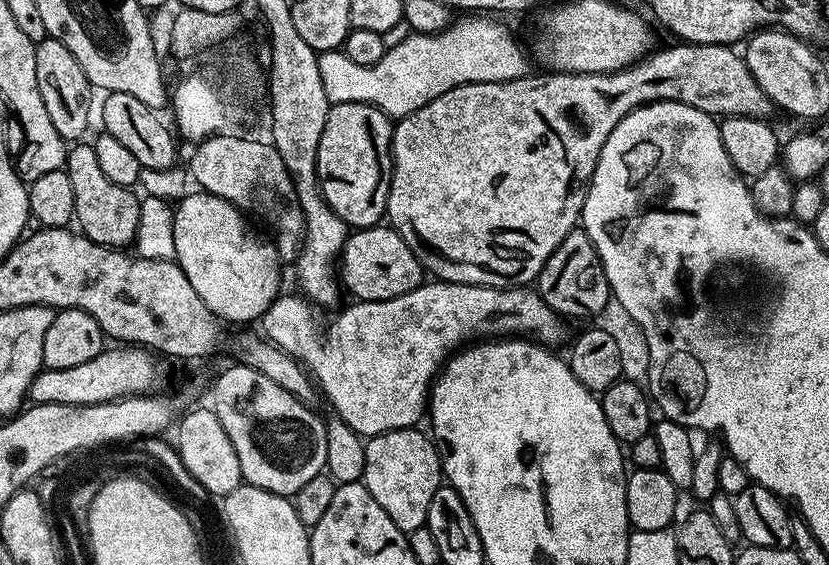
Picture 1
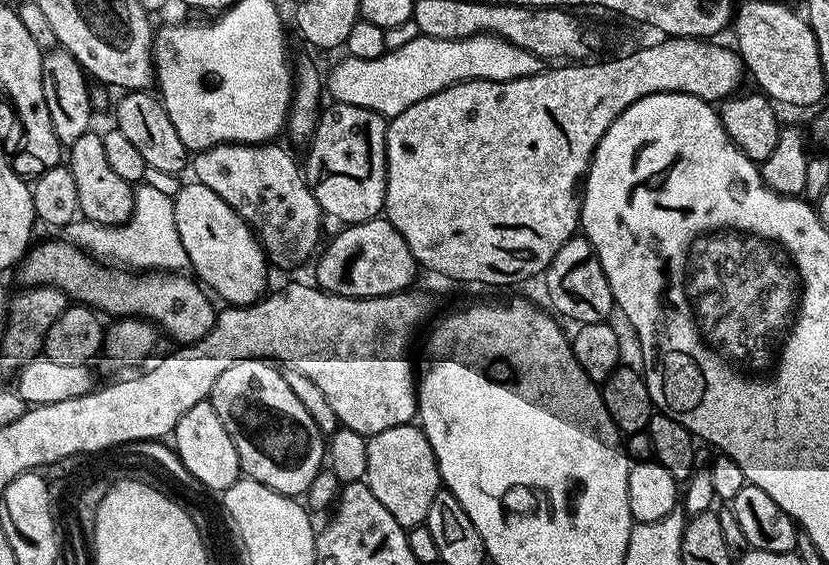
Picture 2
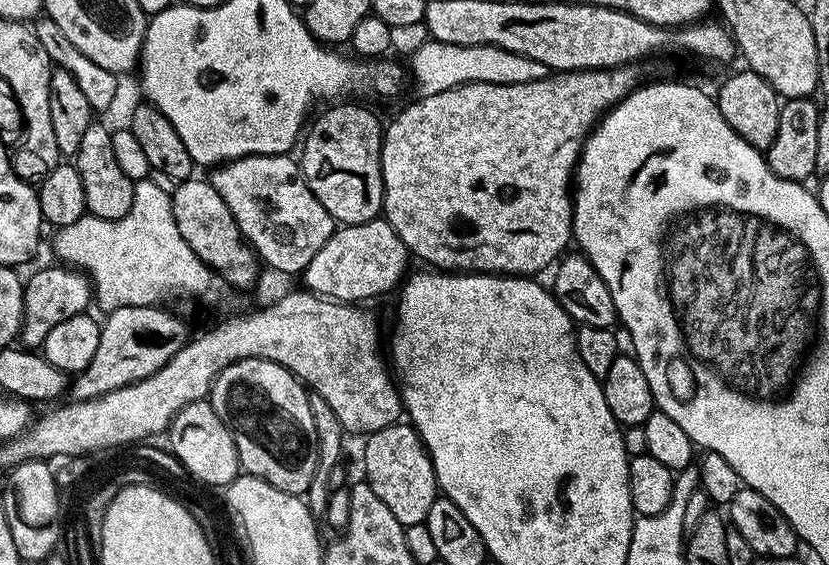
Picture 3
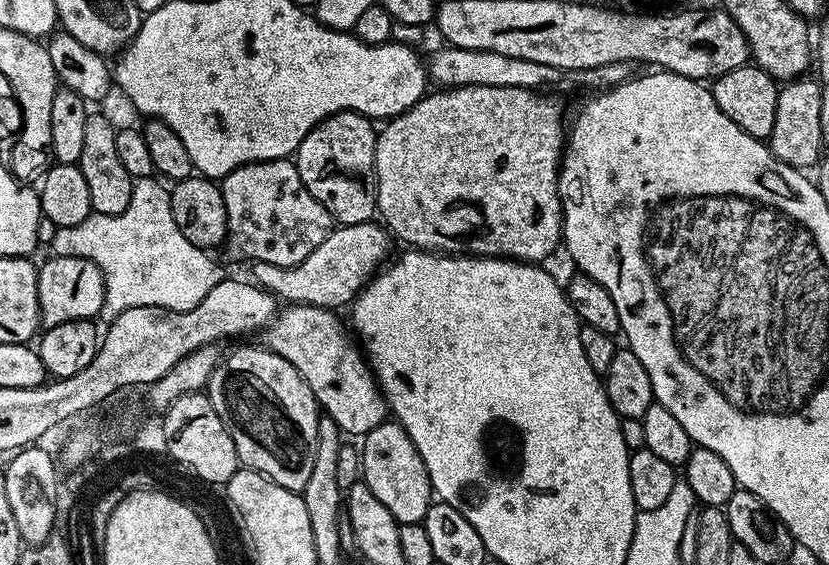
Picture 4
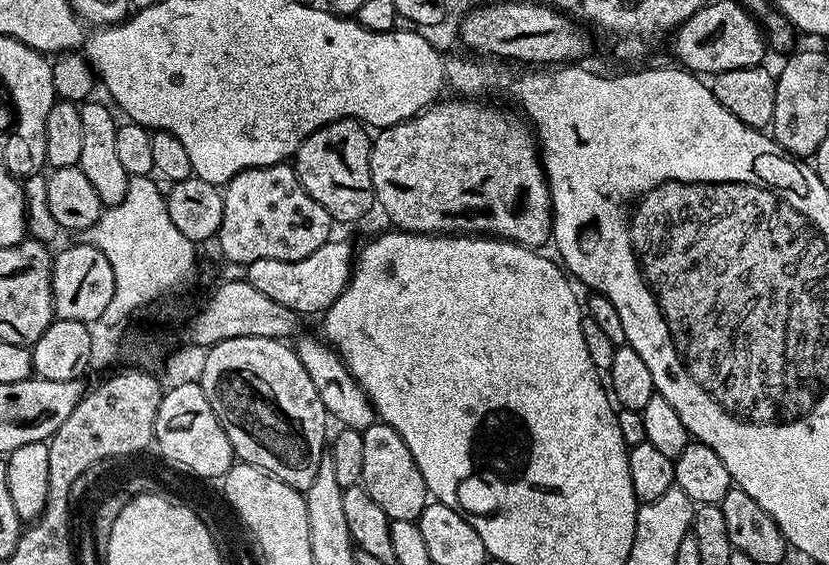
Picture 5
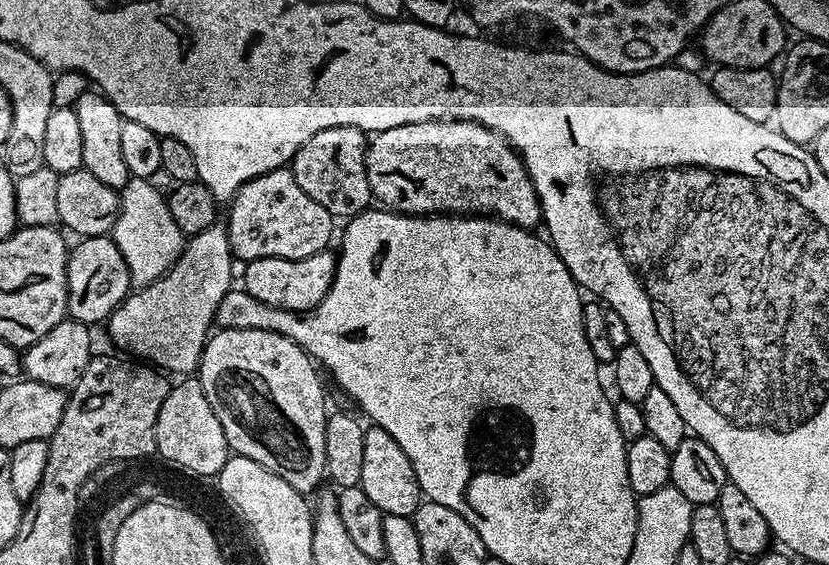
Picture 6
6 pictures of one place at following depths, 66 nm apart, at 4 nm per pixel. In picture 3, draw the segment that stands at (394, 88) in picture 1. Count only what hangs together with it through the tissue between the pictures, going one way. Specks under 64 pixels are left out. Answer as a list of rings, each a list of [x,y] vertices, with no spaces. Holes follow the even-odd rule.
[[[431,38],[425,39],[425,44],[420,44],[412,52],[412,72],[410,68],[410,80],[416,83],[417,93],[420,96],[429,96],[430,94],[442,94],[442,90],[450,90],[459,84],[477,84],[478,82],[486,82],[487,84],[521,84],[522,82],[538,82],[542,78],[550,75],[550,70],[542,62],[534,62],[530,58],[522,58],[518,54],[514,54],[510,50],[502,50],[498,46],[454,46],[446,42],[438,42]]]

